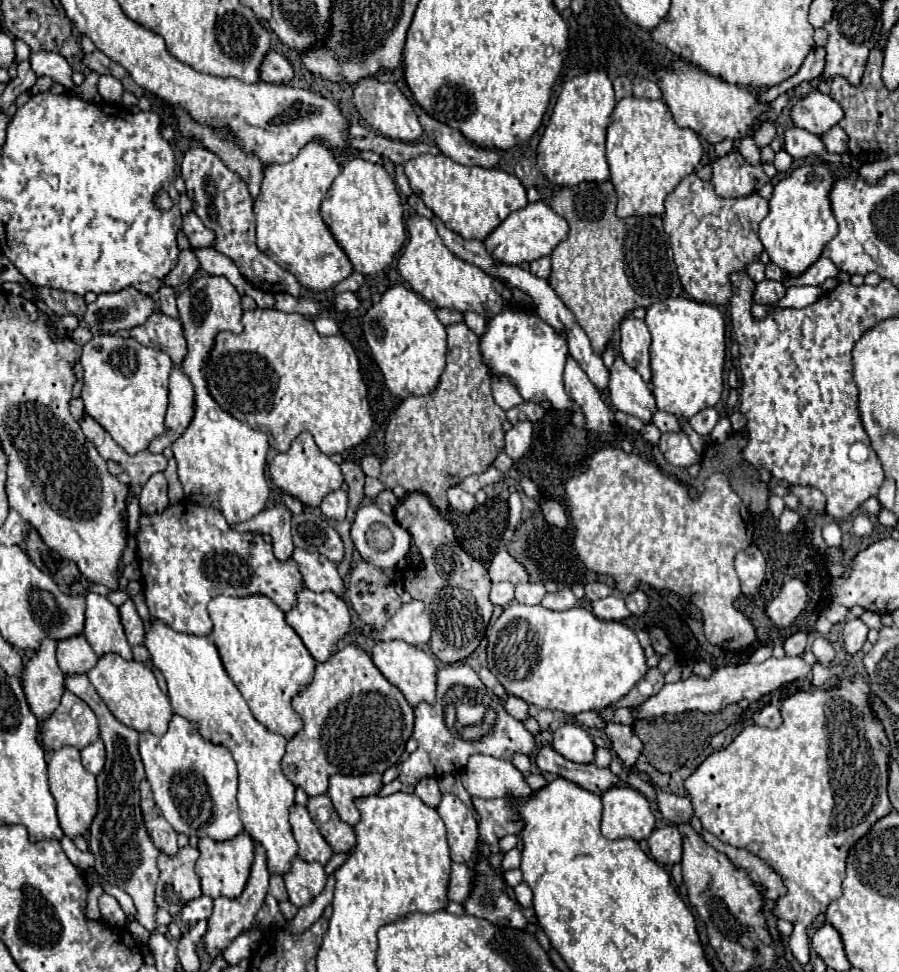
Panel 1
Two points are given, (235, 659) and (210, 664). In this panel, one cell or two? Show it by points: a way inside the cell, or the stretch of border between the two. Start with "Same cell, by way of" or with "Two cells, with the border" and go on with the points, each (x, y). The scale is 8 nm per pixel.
Two cells, with the border (209, 637), (218, 649), (228, 676), (230, 676), (236, 688), (240, 690), (242, 696), (246, 699), (254, 718), (270, 731)

